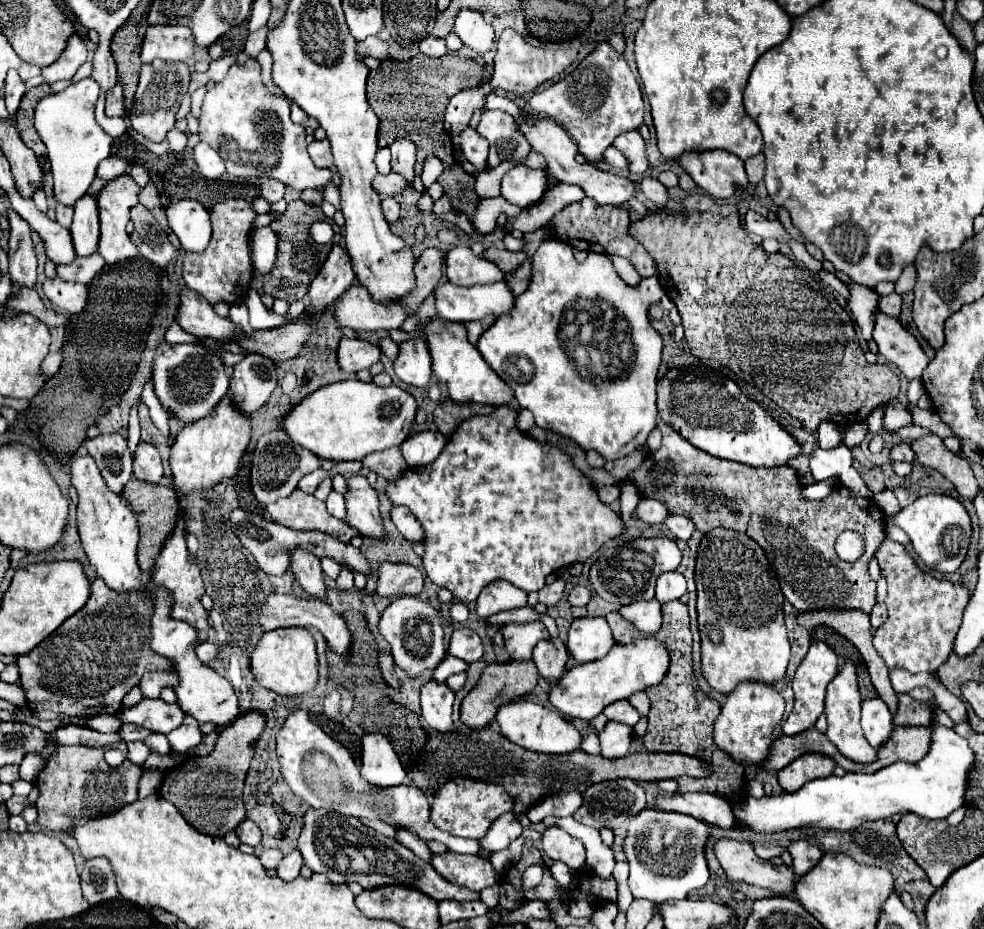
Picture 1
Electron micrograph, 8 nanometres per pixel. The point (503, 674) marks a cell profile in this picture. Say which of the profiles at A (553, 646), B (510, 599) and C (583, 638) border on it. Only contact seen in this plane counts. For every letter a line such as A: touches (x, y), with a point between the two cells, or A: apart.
A: touches (536, 667)
B: apart
C: apart

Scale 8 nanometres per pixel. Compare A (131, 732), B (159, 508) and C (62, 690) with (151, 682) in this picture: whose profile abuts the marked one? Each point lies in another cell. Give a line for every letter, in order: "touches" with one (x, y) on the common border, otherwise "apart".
A: apart
B: apart
C: touches (153, 670)

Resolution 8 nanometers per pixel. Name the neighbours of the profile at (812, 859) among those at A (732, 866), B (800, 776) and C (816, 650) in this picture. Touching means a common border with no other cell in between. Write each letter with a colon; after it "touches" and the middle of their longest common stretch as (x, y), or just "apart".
A: touches (794, 871)
B: apart
C: apart

